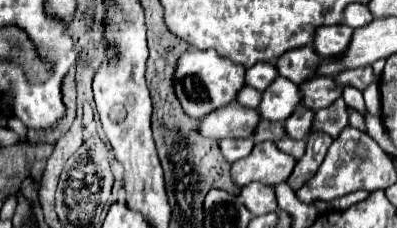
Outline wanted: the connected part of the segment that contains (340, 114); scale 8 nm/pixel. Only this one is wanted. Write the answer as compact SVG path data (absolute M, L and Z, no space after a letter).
M337 99L331 107L319 109L319 111L315 113L313 129L321 129L321 131L325 131L329 137L337 139L337 135L339 135L347 125L349 125L347 107L345 107L343 99Z

